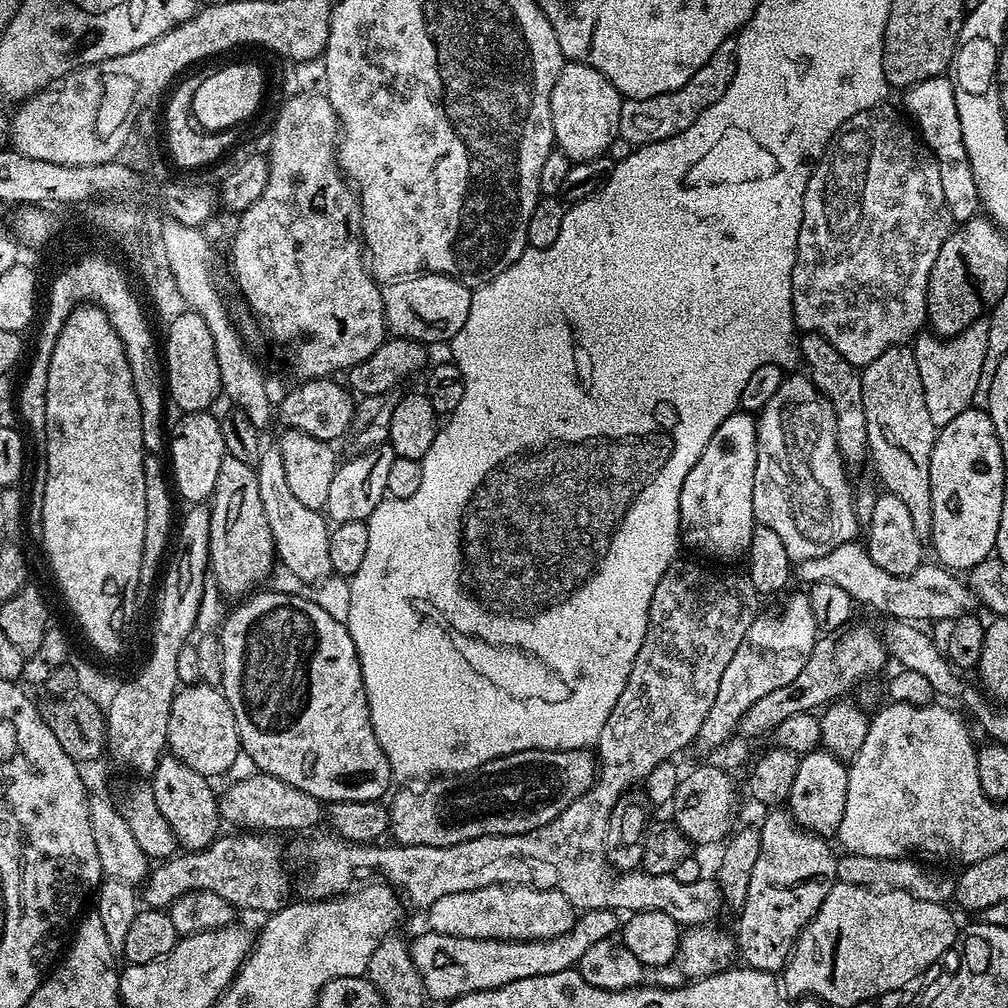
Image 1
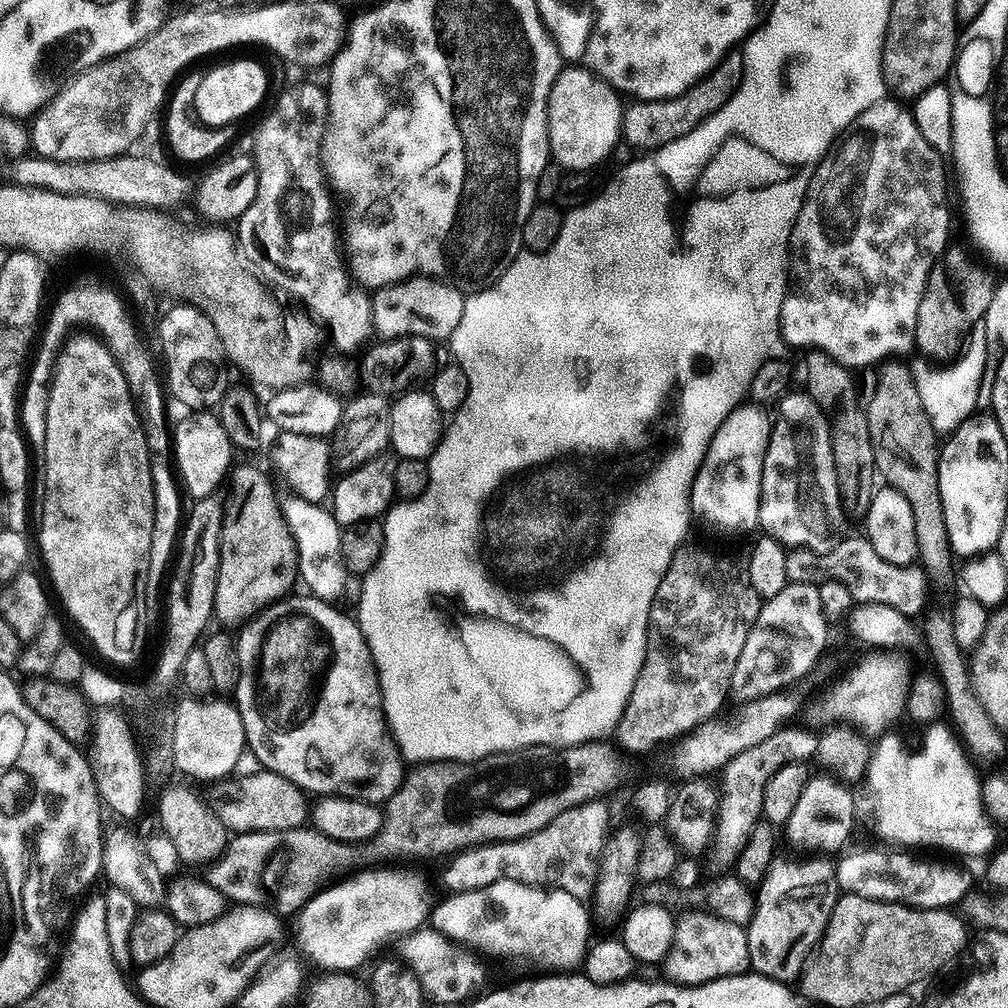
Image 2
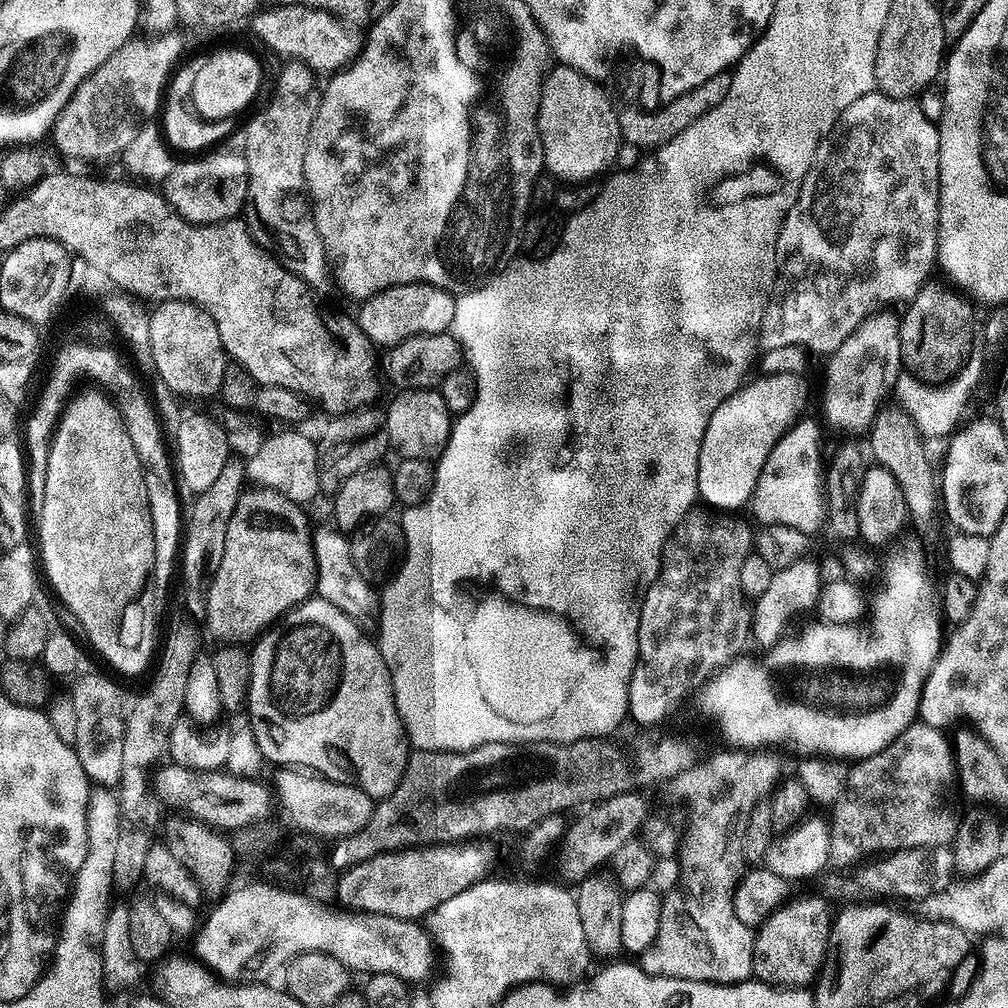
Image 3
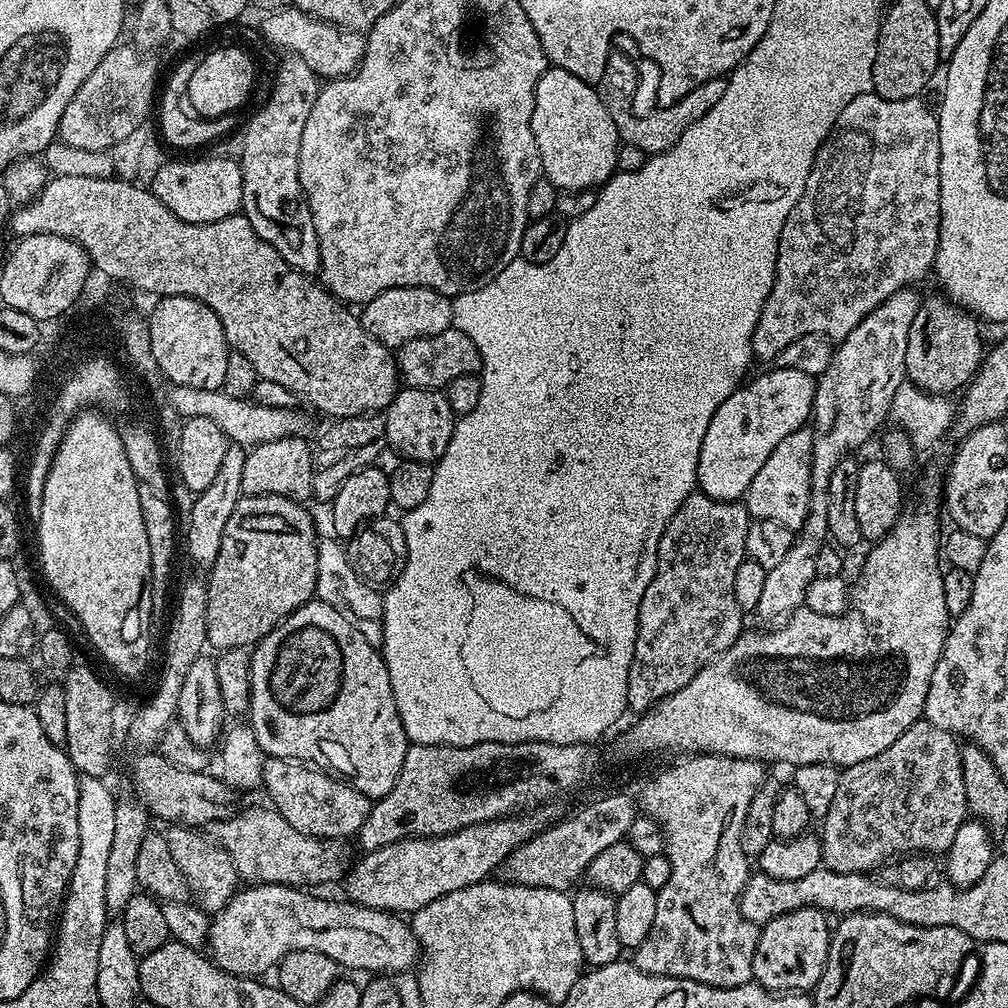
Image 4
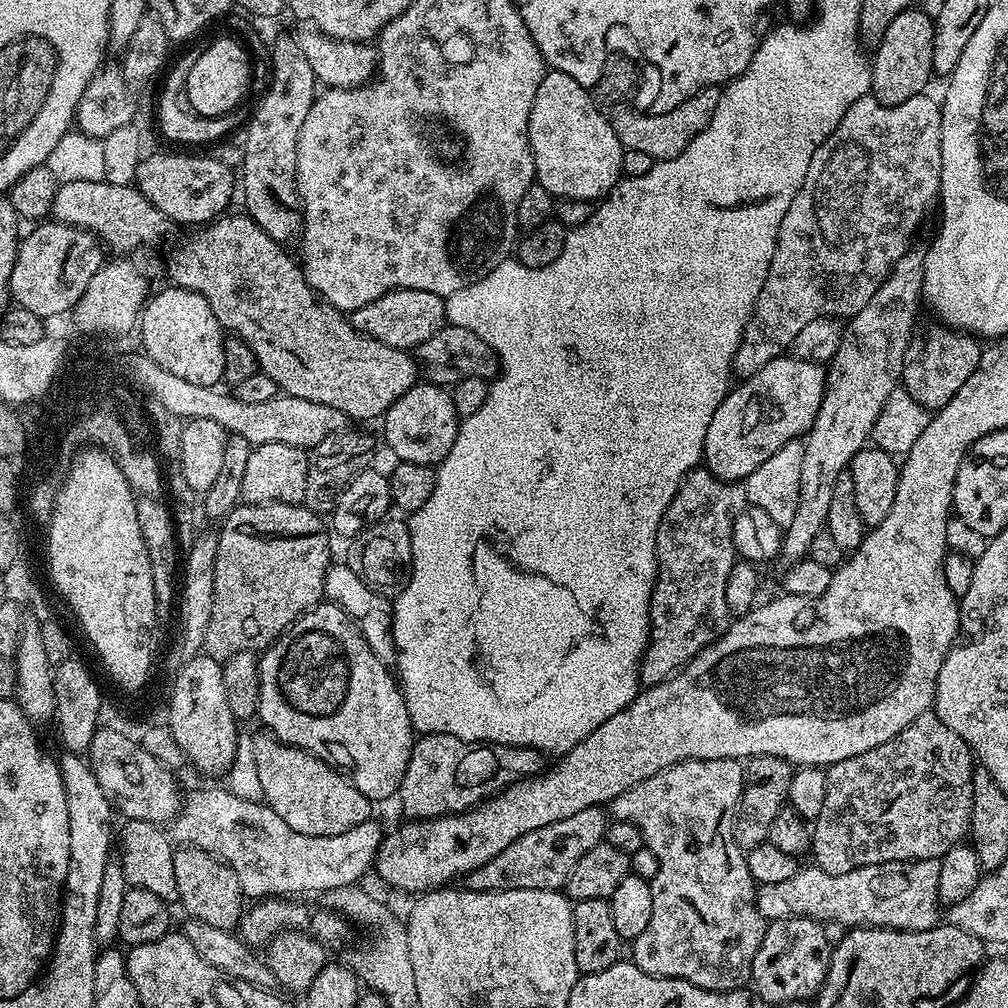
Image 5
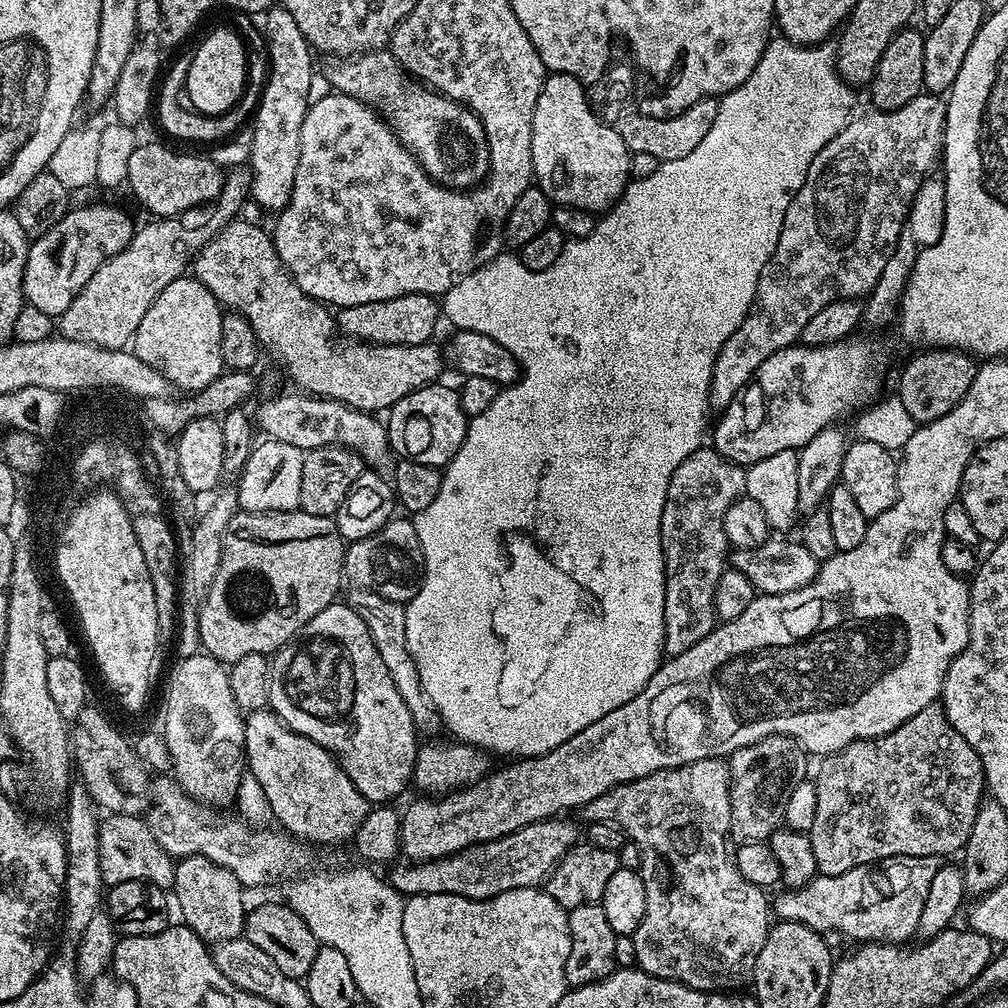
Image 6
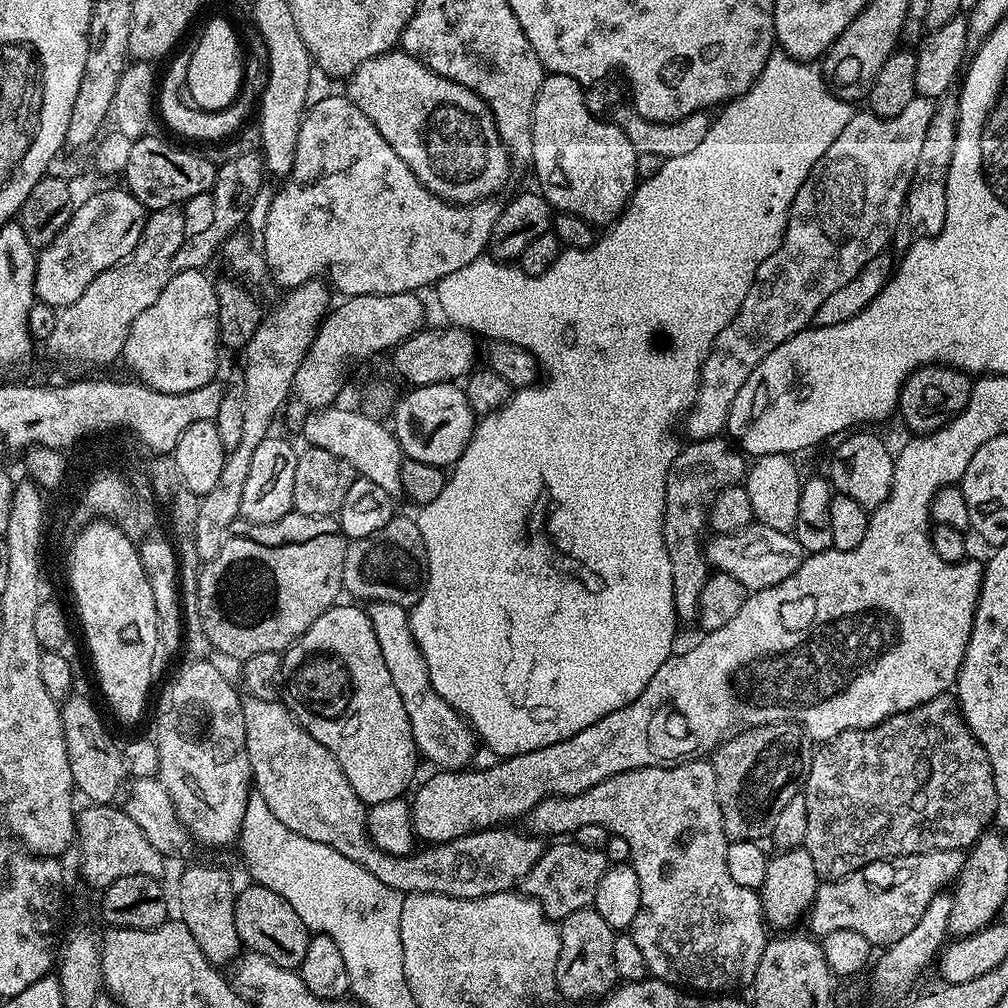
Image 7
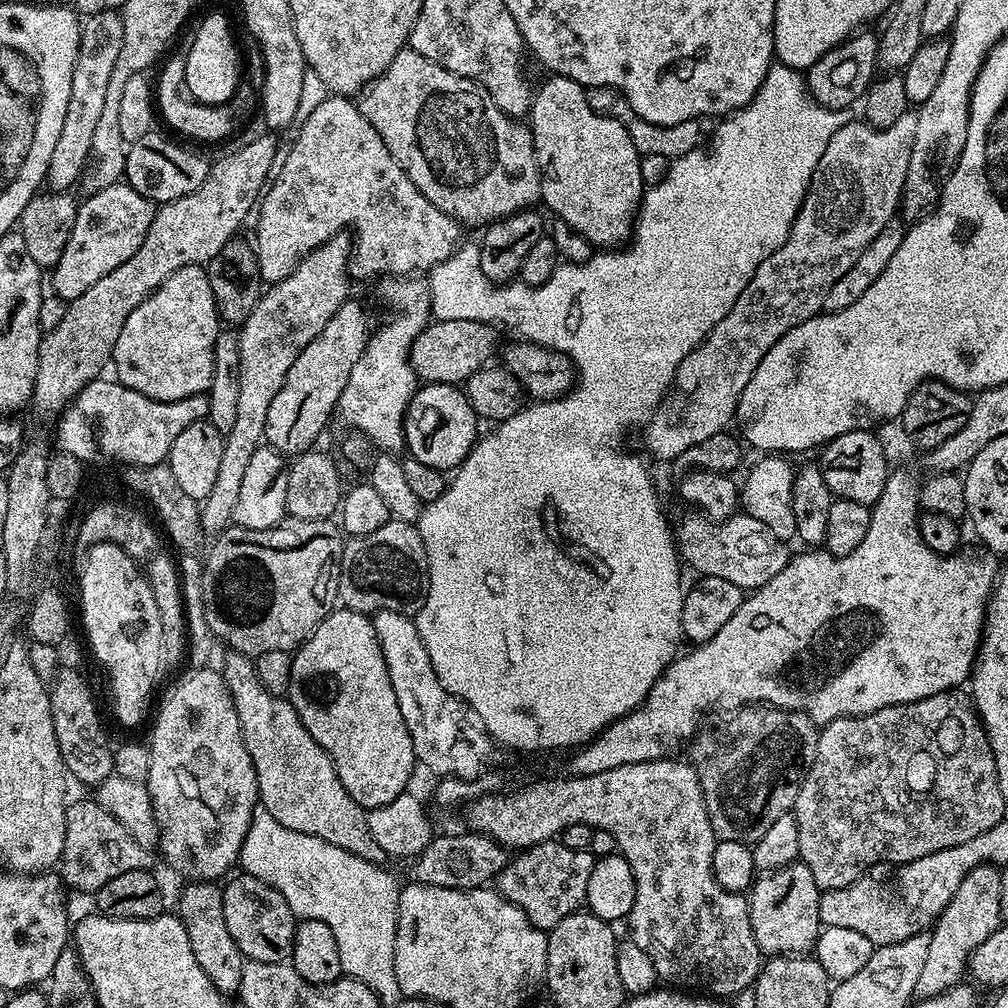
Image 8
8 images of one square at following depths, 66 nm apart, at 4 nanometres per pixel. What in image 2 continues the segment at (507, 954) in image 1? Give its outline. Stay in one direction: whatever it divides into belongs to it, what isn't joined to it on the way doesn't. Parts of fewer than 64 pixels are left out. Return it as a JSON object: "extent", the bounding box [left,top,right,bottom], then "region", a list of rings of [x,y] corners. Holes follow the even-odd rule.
{"extent":[398,927,485,1004],"region":[[[434,927],[415,928],[412,932],[399,937],[398,944],[400,944],[399,959],[416,975],[425,997],[431,1003],[432,1000],[436,1004],[456,1004],[459,1000],[467,1001],[477,991],[475,988],[484,978],[483,962],[485,961],[465,948],[463,944],[456,944],[450,938],[443,936]]]}

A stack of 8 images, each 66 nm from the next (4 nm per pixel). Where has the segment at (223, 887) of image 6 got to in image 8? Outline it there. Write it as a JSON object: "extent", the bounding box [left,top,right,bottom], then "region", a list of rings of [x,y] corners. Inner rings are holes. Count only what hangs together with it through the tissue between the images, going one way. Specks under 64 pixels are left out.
{"extent":[178,880,246,994],"region":[[[193,880],[183,886],[178,915],[182,926],[186,926],[186,938],[190,938],[190,950],[194,950],[198,966],[221,994],[239,993],[246,961],[234,938],[230,938],[230,930],[226,930],[226,918],[222,918],[221,885],[211,880]]]}

